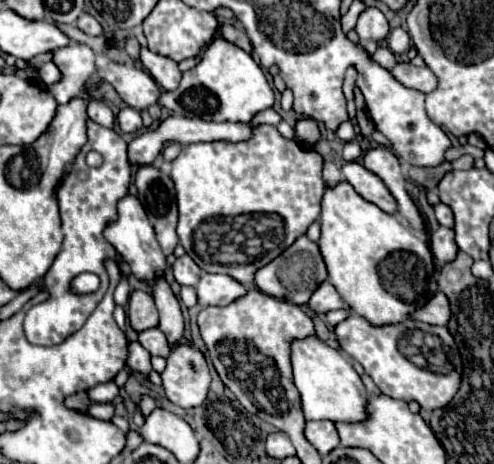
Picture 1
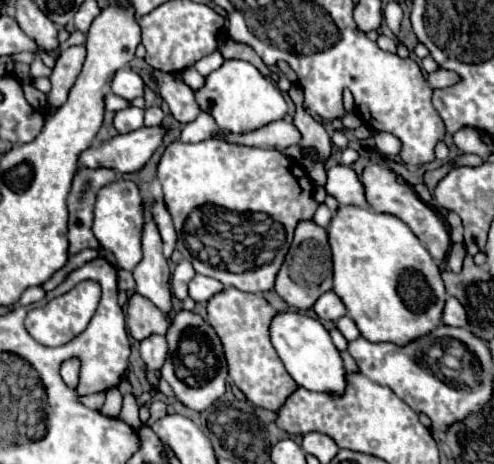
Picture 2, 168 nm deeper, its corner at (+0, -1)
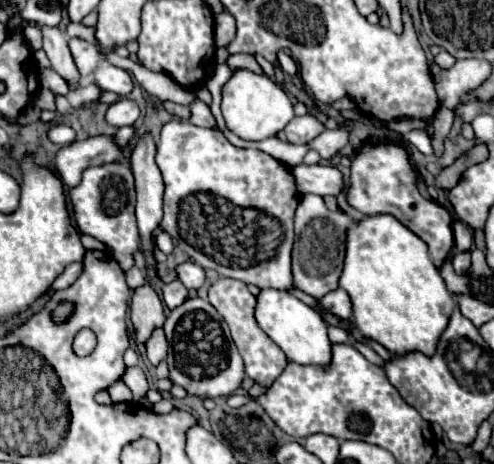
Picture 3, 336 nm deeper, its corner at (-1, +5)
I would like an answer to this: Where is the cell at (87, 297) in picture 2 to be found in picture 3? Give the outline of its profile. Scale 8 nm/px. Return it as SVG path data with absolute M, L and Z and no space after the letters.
M60 301L56 305L56 309L52 311L52 321L54 323L66 323L72 313L74 313L74 305L70 301Z

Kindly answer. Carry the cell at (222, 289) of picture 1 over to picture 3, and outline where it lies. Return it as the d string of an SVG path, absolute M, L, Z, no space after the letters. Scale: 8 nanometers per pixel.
M188 261L178 265L178 279L184 283L186 289L200 289L206 281L206 273L200 265Z

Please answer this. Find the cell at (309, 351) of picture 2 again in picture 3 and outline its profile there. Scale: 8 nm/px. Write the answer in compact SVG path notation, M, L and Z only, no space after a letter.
M262 289L256 305L256 321L260 329L284 351L288 361L298 365L328 367L332 361L332 343L328 339L328 325L320 313L304 305L300 299L288 295L288 291Z

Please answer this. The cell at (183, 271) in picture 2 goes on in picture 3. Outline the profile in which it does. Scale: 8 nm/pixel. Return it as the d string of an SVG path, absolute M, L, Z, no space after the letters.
M174 279L172 283L164 285L164 287L162 287L162 293L164 293L164 303L166 303L170 309L182 305L182 303L188 299L188 289L182 285L180 279Z

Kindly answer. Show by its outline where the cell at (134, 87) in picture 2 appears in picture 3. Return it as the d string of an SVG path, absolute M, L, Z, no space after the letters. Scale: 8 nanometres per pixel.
M104 61L102 65L96 67L94 71L94 81L104 89L104 91L114 91L120 97L126 97L134 89L134 81L128 75L128 71L114 67L112 63Z

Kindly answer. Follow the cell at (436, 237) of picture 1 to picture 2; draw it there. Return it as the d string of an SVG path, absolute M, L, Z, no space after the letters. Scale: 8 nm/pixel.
M453 243L453 245L451 245L451 249L449 249L449 253L447 253L447 265L449 265L449 269L451 269L453 273L459 273L459 271L461 271L465 255L467 255L465 245L461 245L461 243Z

